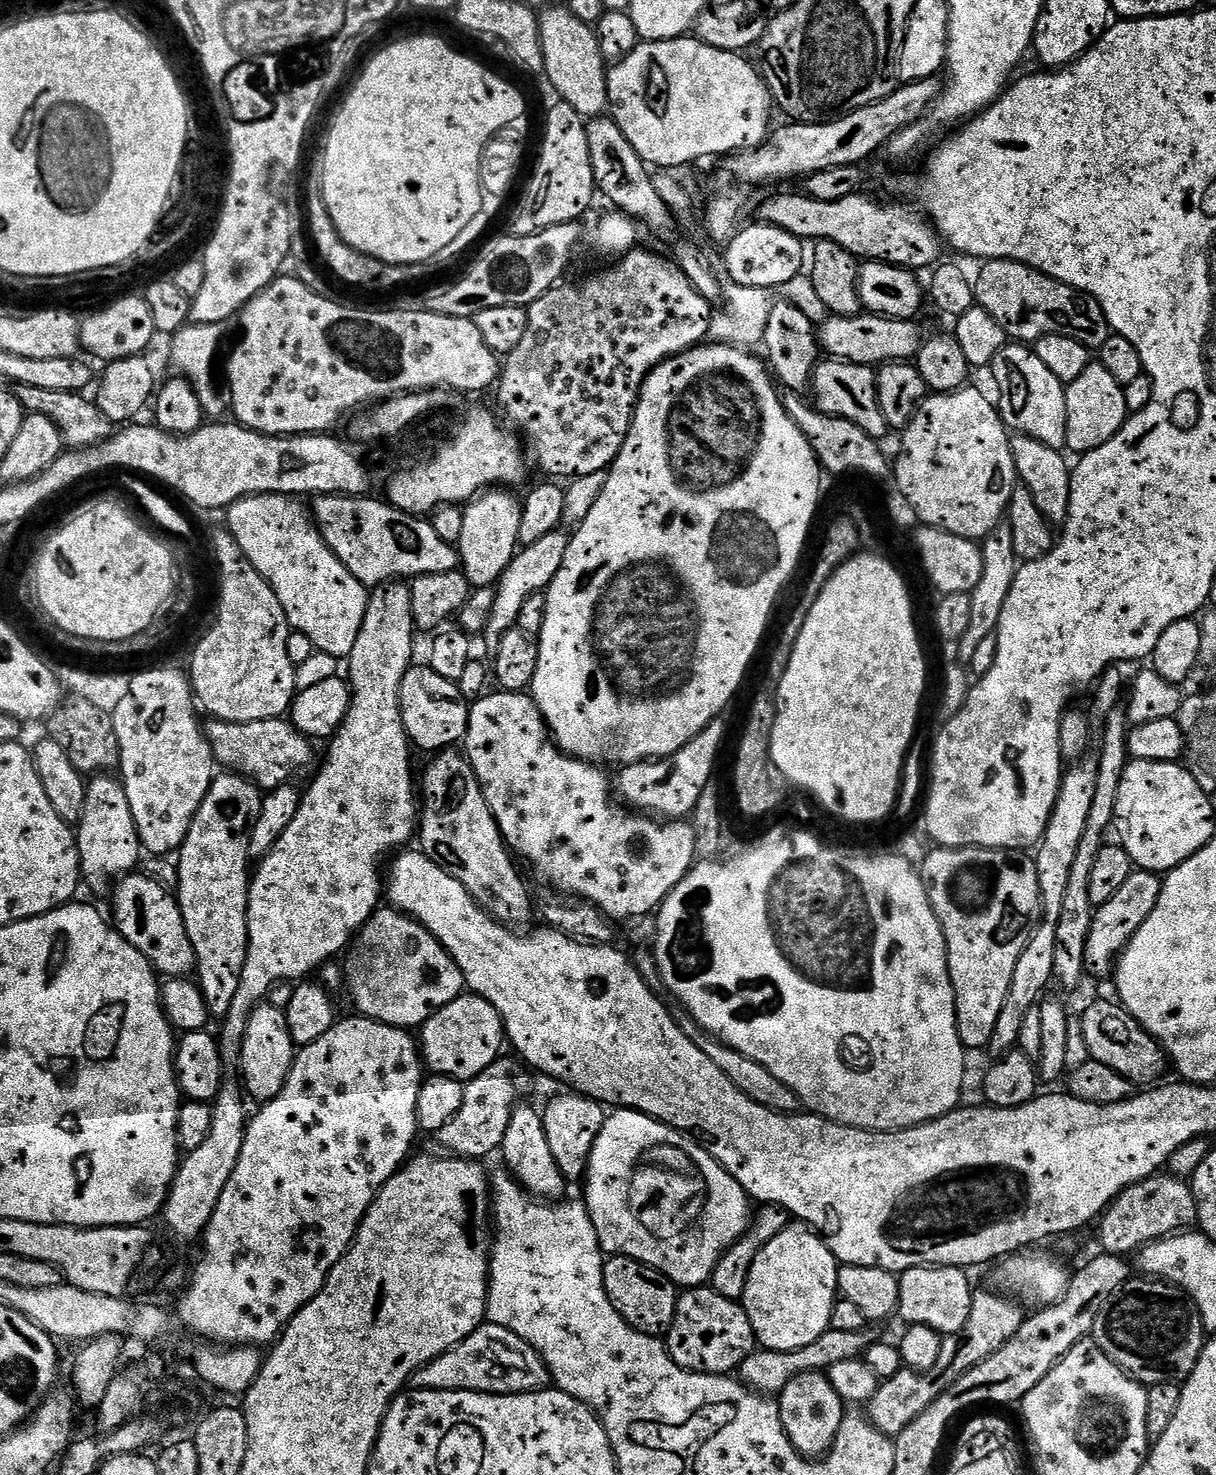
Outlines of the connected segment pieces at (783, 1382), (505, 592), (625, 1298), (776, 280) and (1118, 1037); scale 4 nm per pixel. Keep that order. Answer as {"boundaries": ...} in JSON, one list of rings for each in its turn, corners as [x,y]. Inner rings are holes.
{"boundaries":[[[[829,1330],[818,1338],[818,1342],[810,1342],[802,1350],[793,1352],[770,1352],[757,1350],[751,1352],[739,1366],[738,1379],[745,1388],[751,1388],[761,1394],[779,1394],[789,1382],[801,1374],[827,1370],[834,1362],[846,1362],[865,1355],[870,1345],[867,1331],[847,1332],[846,1330]]],[[[557,530],[546,534],[546,538],[534,544],[521,547],[510,566],[500,575],[499,584],[495,585],[494,606],[488,619],[488,626],[484,629],[483,639],[488,639],[488,648],[494,650],[502,638],[513,626],[519,625],[522,606],[537,594],[543,593],[548,587],[548,583],[558,574],[562,566],[562,558],[566,558],[566,546],[570,539],[569,533],[564,530]]],[[[609,1255],[604,1261],[604,1289],[616,1312],[630,1327],[658,1337],[663,1337],[670,1330],[676,1313],[678,1288],[658,1269],[629,1256]]],[[[755,222],[744,228],[728,244],[724,252],[726,275],[738,286],[780,290],[806,268],[806,244],[794,234],[776,228],[773,224]]],[[[1096,1000],[1085,1010],[1084,1017],[1079,1017],[1078,1023],[1082,1026],[1082,1038],[1086,1042],[1086,1050],[1091,1059],[1102,1062],[1102,1066],[1110,1066],[1110,1070],[1122,1074],[1122,1078],[1129,1080],[1133,1086],[1152,1086],[1161,1079],[1159,1076],[1164,1072],[1164,1064],[1166,1068],[1164,1049],[1119,1003],[1111,1004],[1108,1000]]]]}

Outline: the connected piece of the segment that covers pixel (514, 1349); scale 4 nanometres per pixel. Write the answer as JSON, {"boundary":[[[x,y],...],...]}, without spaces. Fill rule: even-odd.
{"boundary":[[[485,1322],[474,1330],[461,1344],[434,1358],[413,1374],[411,1387],[430,1392],[488,1392],[491,1396],[513,1396],[523,1392],[538,1392],[549,1387],[548,1367],[518,1334]]]}

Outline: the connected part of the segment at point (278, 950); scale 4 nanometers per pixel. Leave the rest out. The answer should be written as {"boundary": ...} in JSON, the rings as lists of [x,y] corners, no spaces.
{"boundary":[[[393,582],[381,584],[379,588],[371,589],[368,597],[368,609],[366,618],[362,622],[362,630],[358,634],[358,642],[354,642],[354,650],[346,658],[348,664],[347,679],[350,681],[350,691],[352,693],[352,705],[348,708],[346,718],[340,723],[340,729],[336,735],[331,737],[327,745],[328,757],[324,760],[324,765],[320,768],[320,773],[316,776],[316,781],[309,786],[308,792],[303,793],[298,814],[294,814],[294,822],[286,826],[283,834],[276,839],[276,844],[259,861],[260,869],[255,869],[248,885],[248,953],[246,954],[246,964],[242,966],[242,978],[238,986],[238,994],[234,994],[234,1002],[230,1006],[226,1023],[228,1032],[235,1038],[243,1037],[244,1026],[248,1022],[248,1016],[255,1010],[256,1005],[265,999],[264,996],[279,980],[299,981],[307,972],[312,972],[316,967],[327,965],[331,956],[336,956],[344,947],[353,943],[354,937],[360,932],[361,928],[368,923],[374,912],[376,912],[379,900],[382,900],[382,872],[380,876],[380,863],[384,860],[387,852],[395,853],[405,846],[413,843],[414,837],[418,832],[418,796],[412,793],[412,764],[408,761],[408,748],[410,741],[400,713],[400,687],[402,678],[408,673],[408,669],[413,667],[412,660],[412,632],[417,631],[416,624],[412,620],[412,590],[407,583]]]}

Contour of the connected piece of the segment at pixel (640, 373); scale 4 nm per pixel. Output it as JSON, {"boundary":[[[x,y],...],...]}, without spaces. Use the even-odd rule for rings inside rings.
{"boundary":[[[637,246],[633,248],[632,251],[623,253],[619,259],[609,264],[612,265],[610,265],[605,272],[596,272],[593,276],[588,276],[585,280],[578,281],[577,284],[561,283],[559,286],[549,290],[548,293],[542,298],[538,298],[535,302],[528,305],[527,308],[519,308],[518,306],[493,306],[491,310],[482,310],[474,318],[476,325],[478,326],[478,331],[482,334],[483,341],[486,342],[486,346],[488,346],[492,352],[496,353],[497,357],[505,358],[504,356],[510,355],[516,348],[516,372],[508,372],[508,370],[504,370],[501,371],[498,377],[498,389],[500,388],[500,408],[504,411],[505,417],[503,416],[503,419],[505,421],[508,419],[509,422],[507,421],[507,423],[509,425],[517,424],[517,426],[520,427],[521,433],[519,432],[519,435],[521,437],[529,436],[528,444],[526,440],[526,443],[523,445],[527,463],[529,465],[537,464],[537,466],[540,467],[546,475],[548,475],[545,476],[548,478],[560,478],[556,476],[568,476],[567,478],[575,478],[578,476],[585,476],[586,474],[598,474],[599,472],[611,469],[613,462],[618,458],[620,448],[623,446],[625,438],[628,436],[628,431],[632,425],[632,414],[636,406],[636,401],[640,399],[640,388],[644,385],[644,380],[646,377],[649,376],[654,369],[656,369],[656,365],[661,364],[664,360],[668,360],[672,356],[677,356],[683,352],[689,352],[690,349],[697,347],[697,345],[699,345],[708,335],[708,327],[710,326],[711,316],[714,311],[713,305],[709,304],[706,298],[702,298],[702,294],[698,294],[698,290],[694,287],[694,285],[692,285],[690,278],[686,278],[686,274],[682,274],[682,270],[678,267],[678,265],[676,265],[675,259],[668,257],[667,260],[666,257],[659,256],[656,252],[647,252],[643,246]]]}

